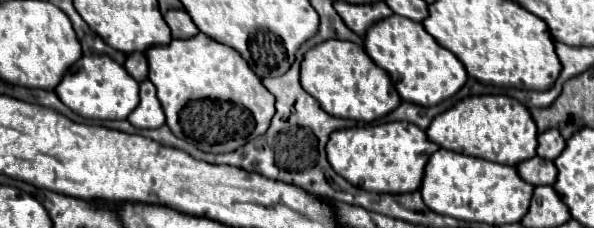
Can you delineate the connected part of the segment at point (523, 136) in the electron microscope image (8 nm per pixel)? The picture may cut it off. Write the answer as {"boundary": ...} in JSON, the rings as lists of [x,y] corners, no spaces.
{"boundary":[[[482,94],[468,96],[460,100],[450,110],[438,114],[430,128],[426,130],[428,138],[446,150],[454,150],[460,154],[470,154],[476,158],[484,158],[490,162],[500,162],[508,166],[516,166],[532,156],[536,156],[536,124],[524,104],[504,94]]]}

